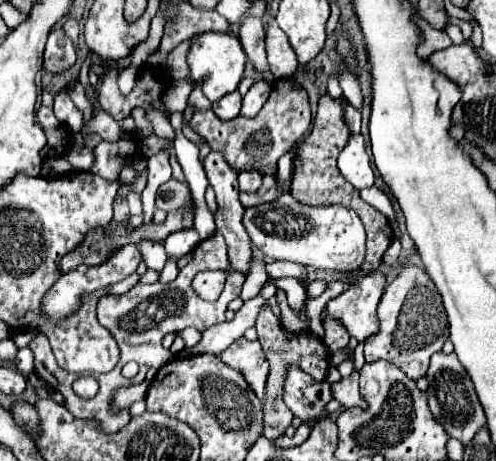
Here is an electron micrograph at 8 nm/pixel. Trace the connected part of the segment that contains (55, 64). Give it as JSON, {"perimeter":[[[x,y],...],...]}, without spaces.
{"perimeter":[[[58,26],[50,32],[46,50],[44,50],[44,70],[48,74],[60,74],[72,68],[76,62],[76,50],[72,42],[64,36],[64,30]]]}

